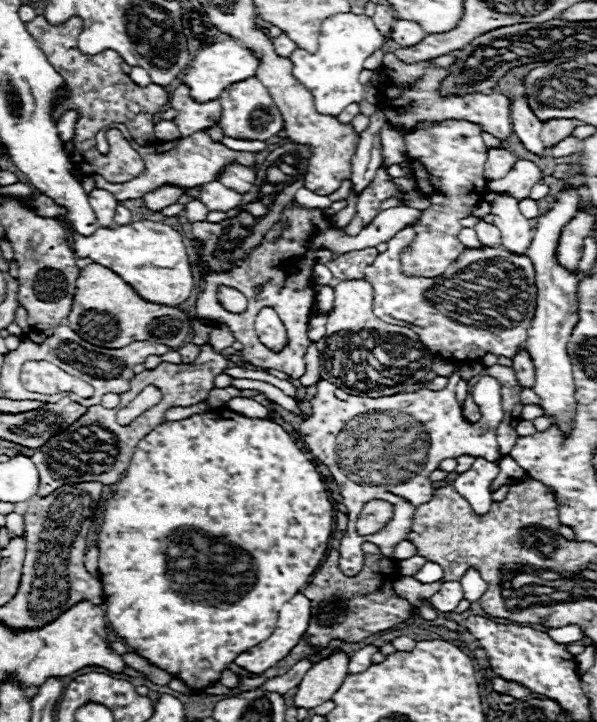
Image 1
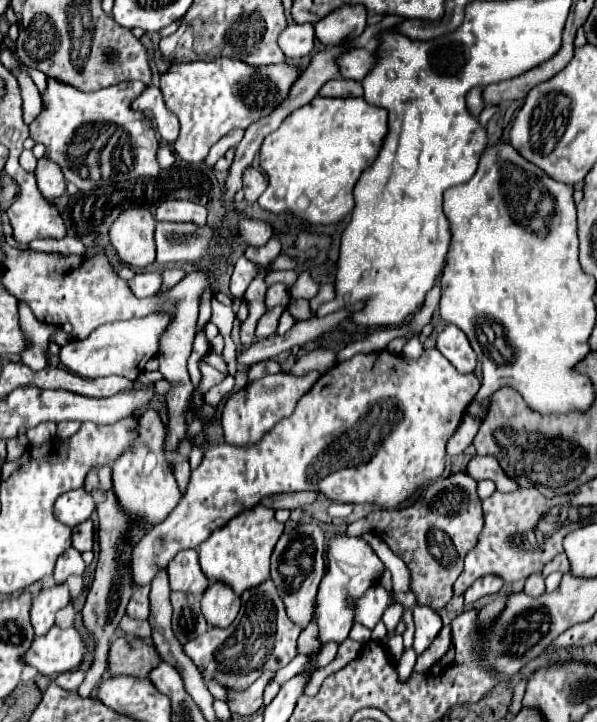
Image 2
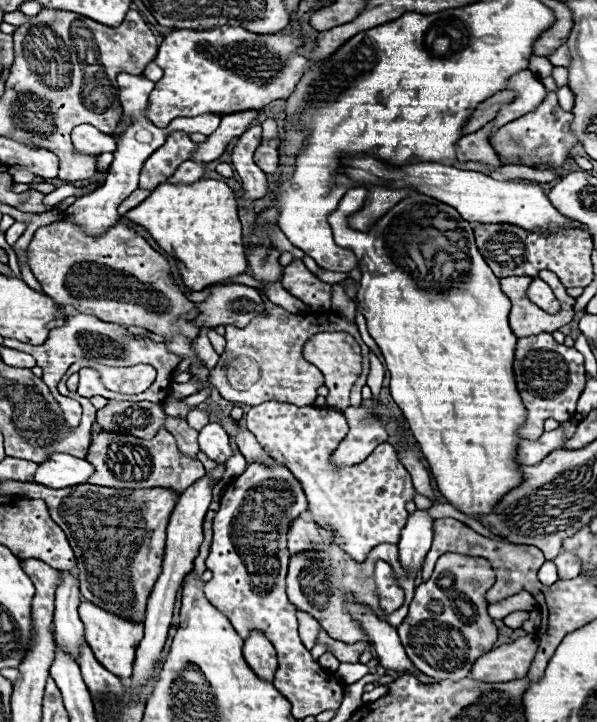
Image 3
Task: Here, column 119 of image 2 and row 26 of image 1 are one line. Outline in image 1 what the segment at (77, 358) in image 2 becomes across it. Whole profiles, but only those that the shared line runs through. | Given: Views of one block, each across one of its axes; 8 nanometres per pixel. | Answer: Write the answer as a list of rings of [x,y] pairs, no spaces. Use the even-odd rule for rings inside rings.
[[[340,12],[322,22],[320,38],[318,38],[318,52],[306,54],[306,50],[296,48],[290,56],[292,74],[298,82],[302,82],[314,96],[316,110],[320,114],[338,116],[348,104],[364,100],[364,86],[360,84],[358,76],[362,72],[364,60],[376,50],[382,48],[384,36],[378,32],[374,22],[364,14]]]

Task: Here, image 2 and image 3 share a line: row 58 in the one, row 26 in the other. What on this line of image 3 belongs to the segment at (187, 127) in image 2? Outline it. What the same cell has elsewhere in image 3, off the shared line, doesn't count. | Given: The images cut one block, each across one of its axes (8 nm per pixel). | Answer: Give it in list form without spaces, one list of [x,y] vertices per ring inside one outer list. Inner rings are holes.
[[[216,26],[210,30],[172,30],[158,48],[156,64],[164,70],[160,82],[150,92],[144,116],[158,128],[166,128],[178,116],[200,114],[232,114],[268,106],[272,100],[288,98],[304,74],[306,56],[296,50],[306,44],[302,30],[278,30],[274,34],[254,34],[240,26]]]

